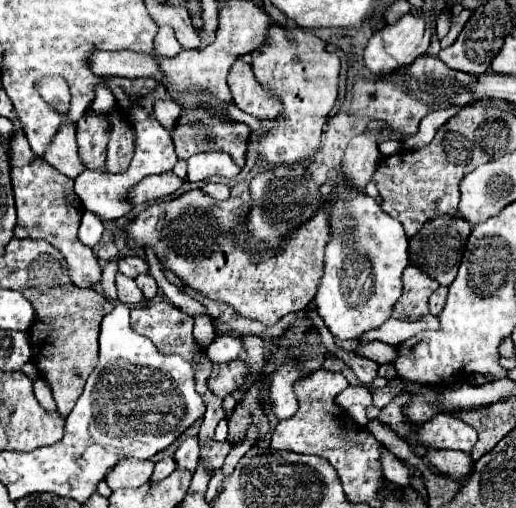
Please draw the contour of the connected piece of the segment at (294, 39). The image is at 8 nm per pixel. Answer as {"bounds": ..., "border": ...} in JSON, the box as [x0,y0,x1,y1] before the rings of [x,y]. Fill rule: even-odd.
{"bounds":[252,27,340,165],"border":[[[270,27],[268,41],[252,53],[252,69],[258,81],[270,87],[284,103],[282,115],[274,121],[276,129],[268,131],[260,143],[260,157],[270,165],[294,165],[314,155],[320,145],[320,135],[328,113],[338,97],[340,59],[326,51],[326,43],[312,33],[296,27]]]}

